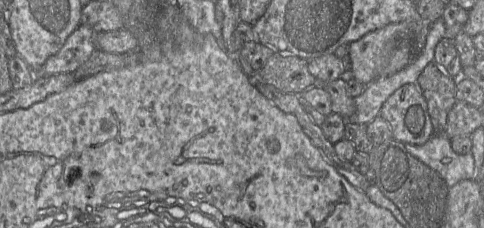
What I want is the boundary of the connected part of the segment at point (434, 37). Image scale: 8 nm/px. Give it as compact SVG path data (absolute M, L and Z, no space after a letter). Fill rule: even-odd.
M442 18L432 23L420 54L403 70L392 76L380 77L366 85L364 92L354 98L356 112L347 122L369 124L380 116L382 105L398 88L416 83L423 69L434 61L436 45L445 37L445 32L445 23Z

